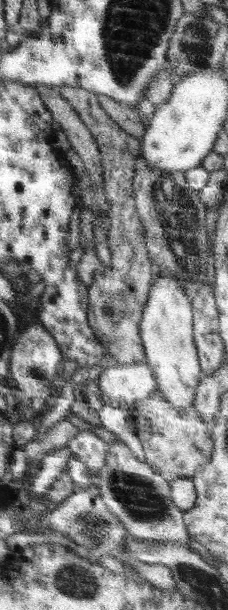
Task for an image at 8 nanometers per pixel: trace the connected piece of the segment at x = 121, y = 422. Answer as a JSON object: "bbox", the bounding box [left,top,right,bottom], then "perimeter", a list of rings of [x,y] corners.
{"bbox":[96,405,146,463],"perimeter":[[[104,405],[101,410],[96,410],[102,426],[116,434],[139,462],[146,463],[142,441],[135,434],[135,420],[131,410],[119,406]]]}

